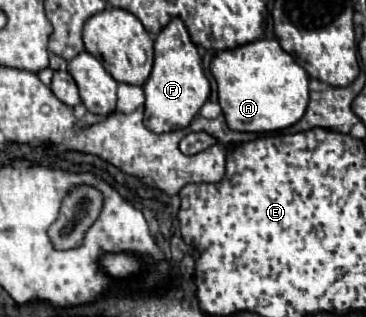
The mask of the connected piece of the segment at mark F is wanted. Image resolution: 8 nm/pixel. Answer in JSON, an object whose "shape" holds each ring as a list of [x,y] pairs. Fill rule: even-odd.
{"shape":[[[172,19],[172,23],[168,23],[154,41],[154,67],[144,83],[144,125],[154,133],[186,129],[210,97],[210,83],[204,74],[202,59],[184,23],[180,19]]]}

